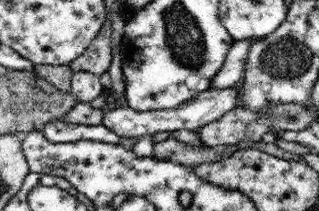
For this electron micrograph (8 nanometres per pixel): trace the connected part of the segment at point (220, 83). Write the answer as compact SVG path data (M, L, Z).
M255 39L235 41L226 57L224 66L218 71L215 79L212 79L210 88L219 90L241 85L244 67L247 63L246 54L249 53L255 41Z

